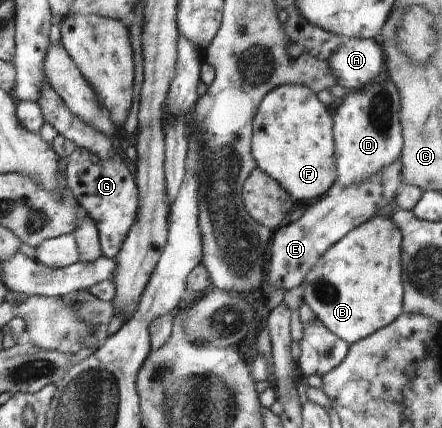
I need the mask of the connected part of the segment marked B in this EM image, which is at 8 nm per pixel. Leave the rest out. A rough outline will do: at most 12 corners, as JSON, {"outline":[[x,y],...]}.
{"outline":[[352,230],[303,285],[349,346],[404,311],[402,231]]}

